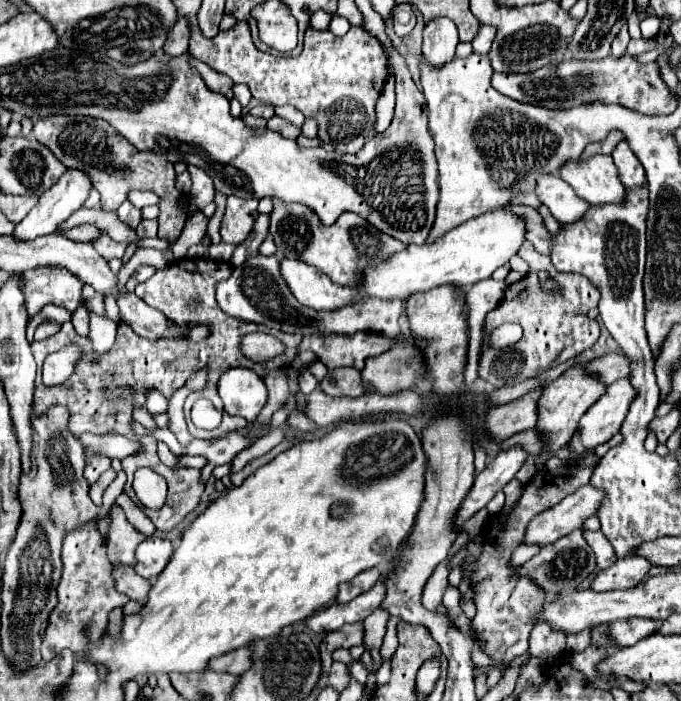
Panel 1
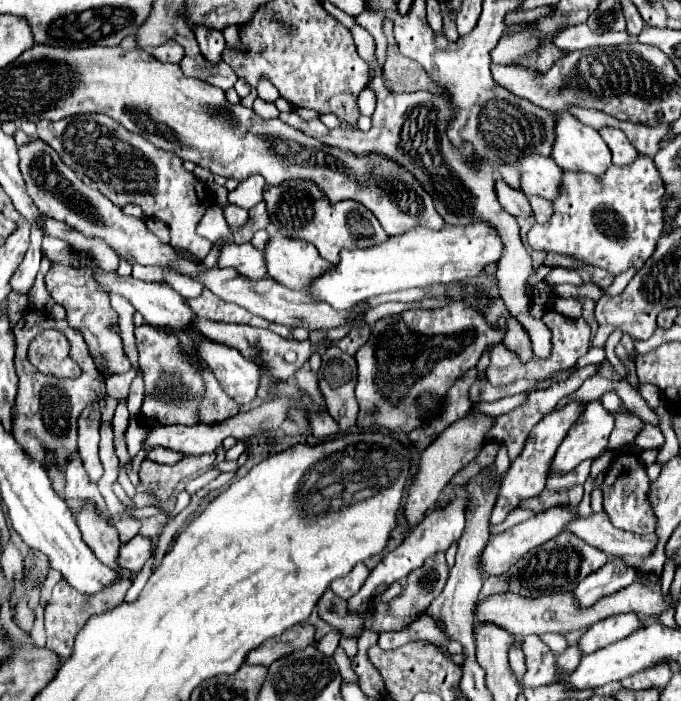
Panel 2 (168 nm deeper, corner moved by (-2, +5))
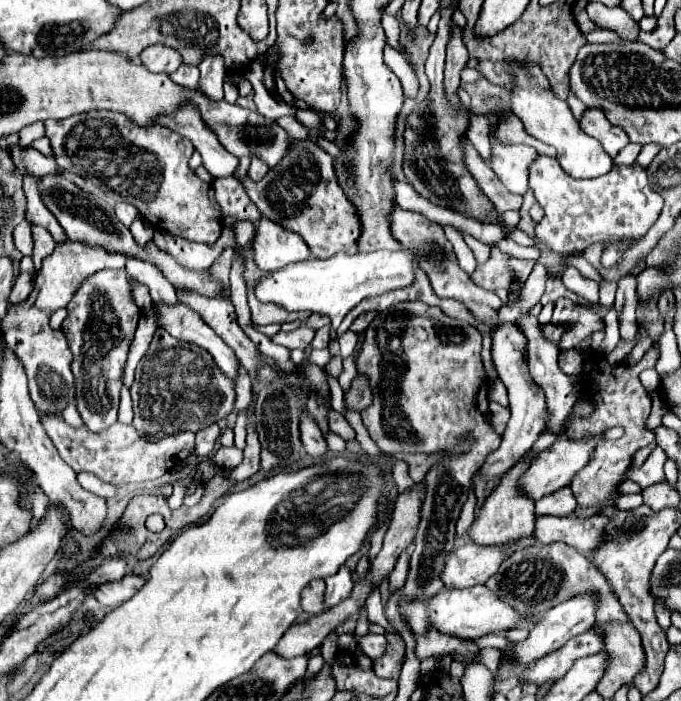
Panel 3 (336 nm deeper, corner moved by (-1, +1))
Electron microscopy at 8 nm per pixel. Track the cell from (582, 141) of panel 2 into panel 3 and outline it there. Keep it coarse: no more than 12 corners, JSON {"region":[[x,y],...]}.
{"region":[[508,62],[512,114],[578,180],[612,158],[582,132],[538,64]]}

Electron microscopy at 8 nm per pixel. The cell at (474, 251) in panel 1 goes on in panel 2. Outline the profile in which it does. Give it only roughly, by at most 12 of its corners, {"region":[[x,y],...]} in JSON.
{"region":[[483,220],[411,228],[343,250],[311,298],[379,294],[479,276],[503,242]]}

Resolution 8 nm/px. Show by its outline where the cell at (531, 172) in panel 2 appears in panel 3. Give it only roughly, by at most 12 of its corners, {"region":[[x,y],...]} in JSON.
{"region":[[490,134],[490,168],[512,194],[528,190],[536,150]]}

